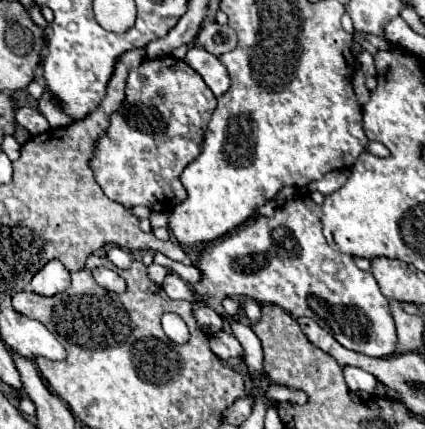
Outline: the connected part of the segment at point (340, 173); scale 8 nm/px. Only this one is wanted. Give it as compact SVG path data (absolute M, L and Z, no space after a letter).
M334 170L334 172L326 174L322 180L312 182L312 184L308 186L308 190L310 190L310 192L318 190L318 192L322 192L324 196L328 196L328 194L332 194L334 190L338 190L338 188L346 182L346 178L348 178L348 172L346 172L346 170Z

